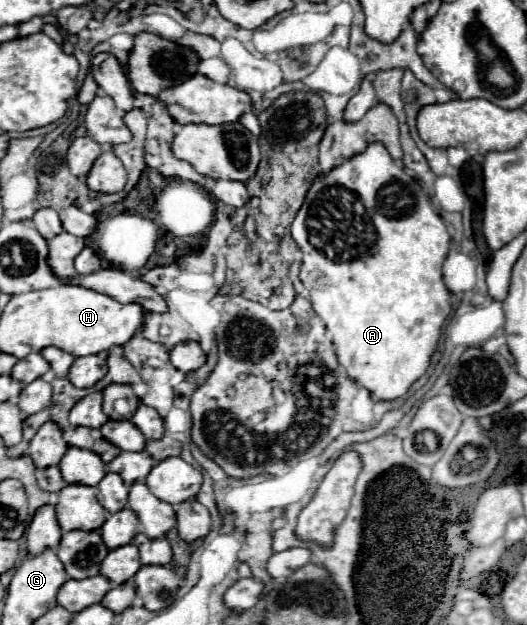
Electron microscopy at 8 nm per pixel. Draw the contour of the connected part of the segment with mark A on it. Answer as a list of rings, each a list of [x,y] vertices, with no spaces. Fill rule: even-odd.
[[[373,142],[363,152],[355,154],[347,160],[341,160],[333,170],[329,170],[323,176],[317,176],[311,182],[311,188],[305,196],[305,202],[299,208],[299,212],[297,212],[297,216],[291,224],[291,238],[297,242],[297,246],[303,252],[303,264],[301,264],[299,278],[301,278],[303,286],[309,290],[313,310],[315,310],[317,318],[325,324],[331,344],[337,346],[336,357],[339,358],[339,364],[341,364],[339,370],[343,374],[347,374],[349,378],[357,380],[359,384],[363,384],[379,400],[397,400],[397,398],[405,396],[405,392],[411,388],[411,384],[427,372],[429,358],[437,348],[443,322],[445,322],[447,314],[451,312],[451,304],[449,304],[451,292],[445,288],[443,274],[441,274],[443,260],[449,252],[451,236],[449,236],[447,226],[441,220],[441,216],[437,216],[433,212],[433,208],[429,204],[429,198],[423,192],[423,188],[419,186],[419,182],[415,178],[411,178],[407,172],[403,172],[401,166],[397,166],[397,162],[389,156],[387,148],[381,142]]]

